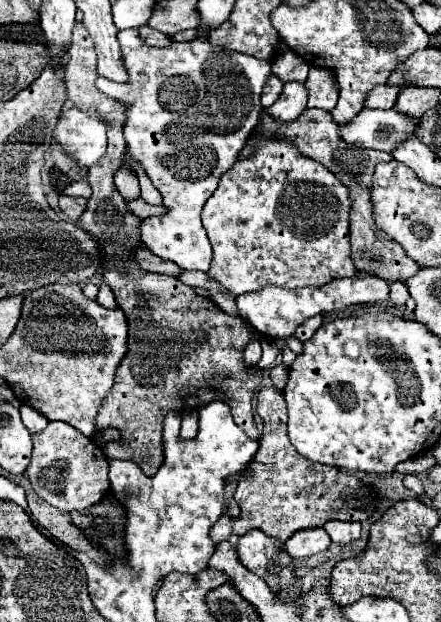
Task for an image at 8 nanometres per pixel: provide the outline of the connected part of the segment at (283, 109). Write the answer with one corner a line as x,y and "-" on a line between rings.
290,81
290,83
284,83
284,89
278,101
266,111
278,121
292,121
306,109
306,103
308,103
306,85
300,81

